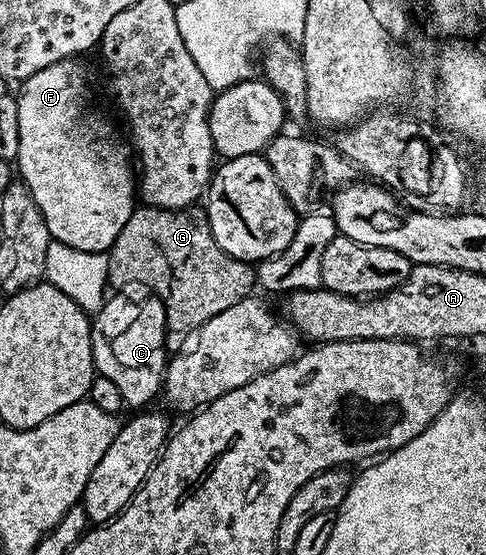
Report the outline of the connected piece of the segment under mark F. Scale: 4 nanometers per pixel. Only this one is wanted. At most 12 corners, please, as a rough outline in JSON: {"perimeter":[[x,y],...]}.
{"perimeter":[[61,60],[21,81],[16,172],[57,243],[109,253],[127,141]]}

